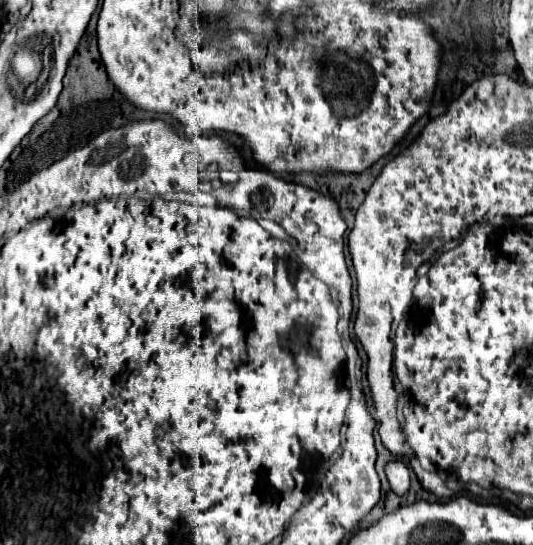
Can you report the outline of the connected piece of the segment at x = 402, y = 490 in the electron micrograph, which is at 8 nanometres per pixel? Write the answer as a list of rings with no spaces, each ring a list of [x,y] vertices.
[[[390,461],[386,465],[386,475],[388,475],[388,481],[390,481],[390,487],[396,495],[404,497],[410,489],[410,475],[408,475],[408,469],[402,461]]]

